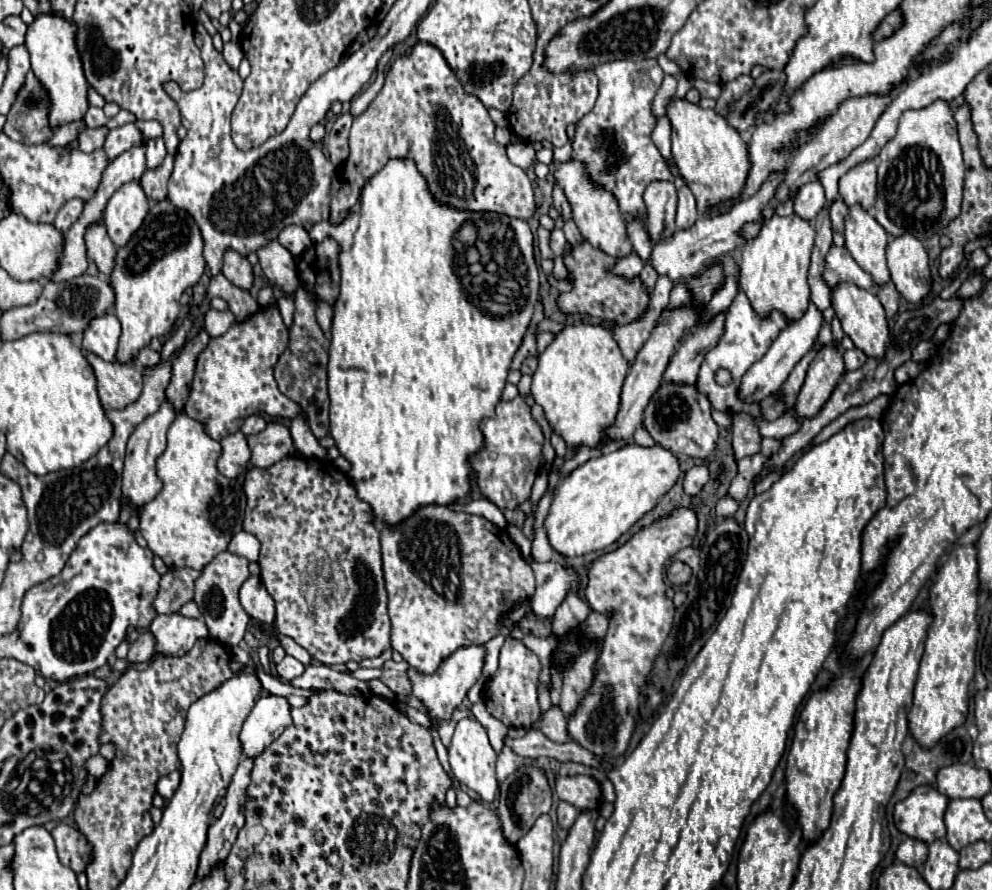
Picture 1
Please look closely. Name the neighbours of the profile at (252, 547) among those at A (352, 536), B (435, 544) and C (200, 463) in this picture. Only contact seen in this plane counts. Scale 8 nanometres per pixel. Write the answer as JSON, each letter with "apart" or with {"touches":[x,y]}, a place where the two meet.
{"A":{"touches":[257,540]},"B":"apart","C":{"touches":[231,538]}}

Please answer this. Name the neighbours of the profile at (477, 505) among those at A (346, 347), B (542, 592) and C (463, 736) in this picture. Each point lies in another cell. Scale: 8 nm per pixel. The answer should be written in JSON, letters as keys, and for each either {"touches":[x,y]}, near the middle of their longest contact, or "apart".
{"A":{"touches":[457,501]},"B":"apart","C":"apart"}

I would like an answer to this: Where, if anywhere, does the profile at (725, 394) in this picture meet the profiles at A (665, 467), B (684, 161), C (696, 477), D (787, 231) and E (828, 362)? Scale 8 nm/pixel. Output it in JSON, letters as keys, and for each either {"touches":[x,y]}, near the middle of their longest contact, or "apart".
{"A":"apart","B":"apart","C":"apart","D":{"touches":[768,312]},"E":{"touches":[796,414]}}

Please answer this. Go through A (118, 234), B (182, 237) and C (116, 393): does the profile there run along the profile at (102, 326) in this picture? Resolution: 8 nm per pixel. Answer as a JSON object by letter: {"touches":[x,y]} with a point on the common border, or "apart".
{"A":"apart","B":{"touches":[119,335]},"C":{"touches":[100,357]}}

